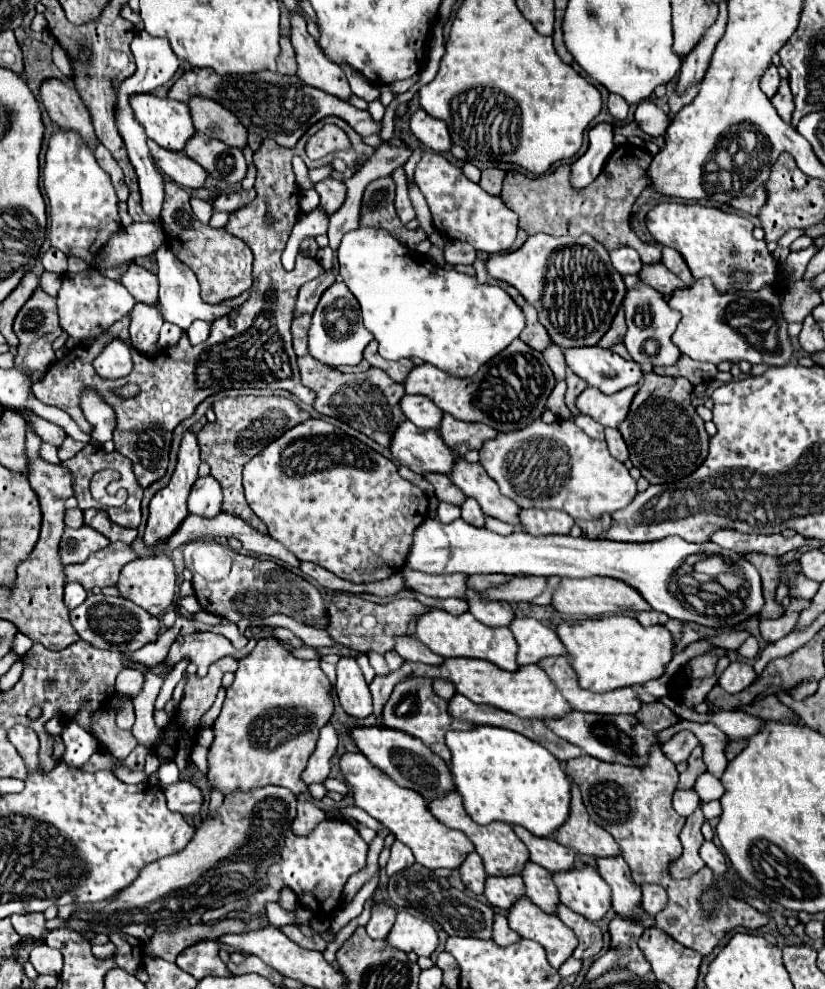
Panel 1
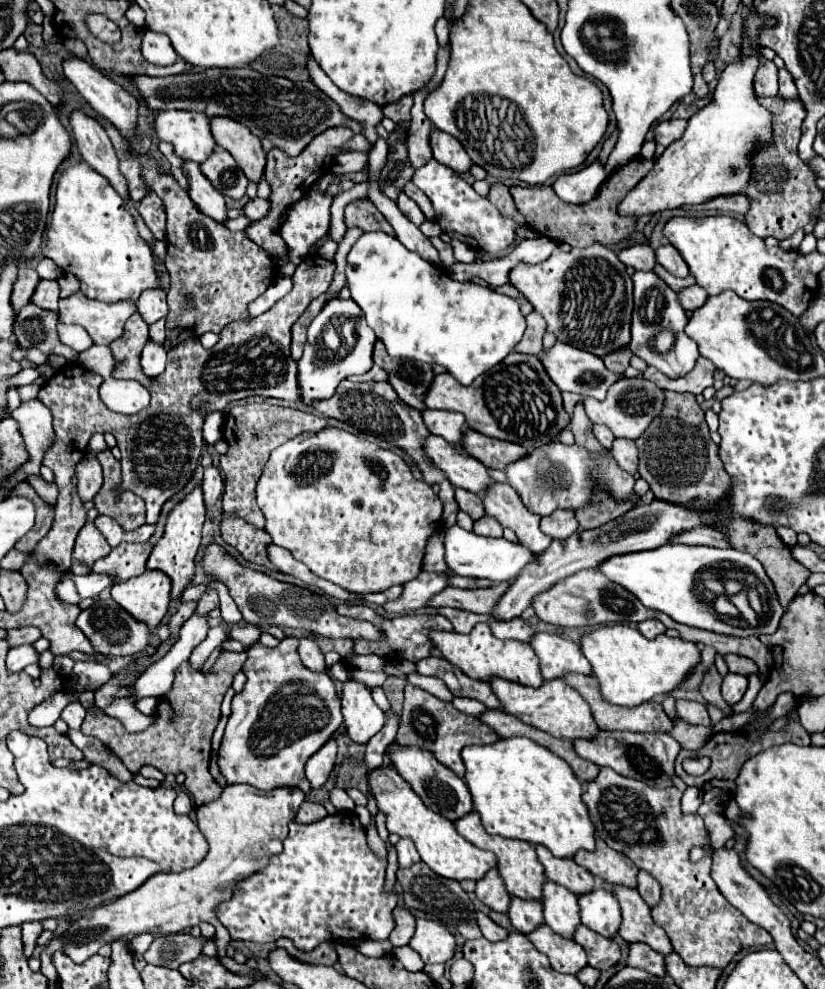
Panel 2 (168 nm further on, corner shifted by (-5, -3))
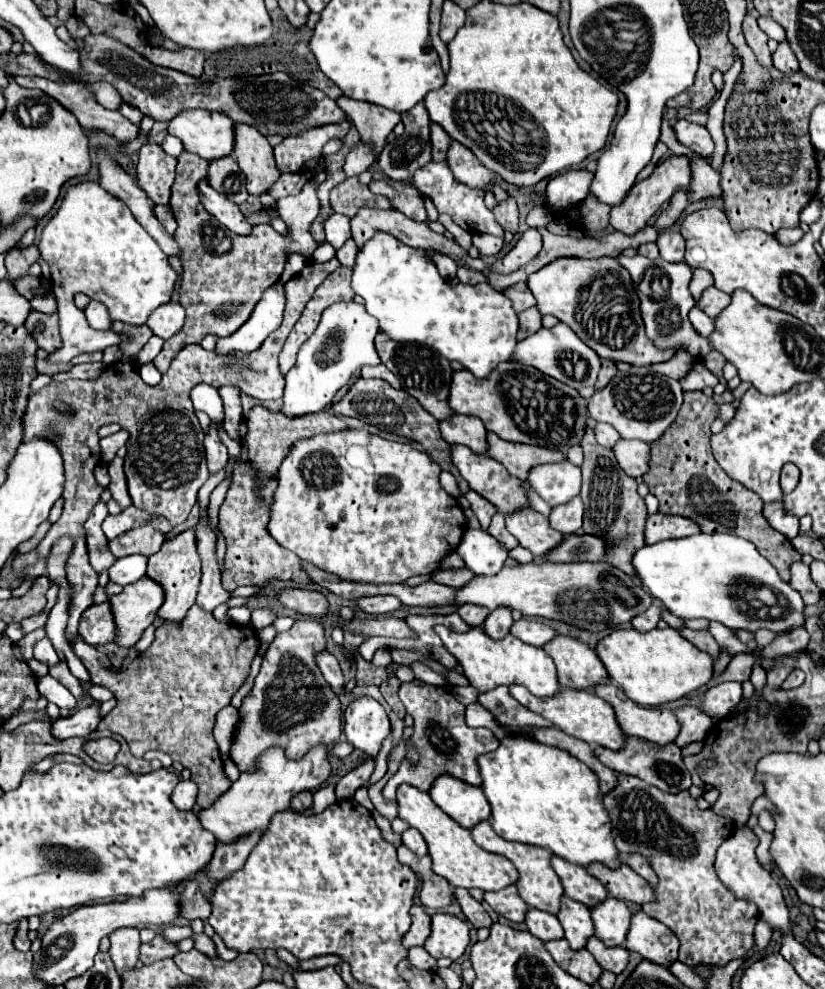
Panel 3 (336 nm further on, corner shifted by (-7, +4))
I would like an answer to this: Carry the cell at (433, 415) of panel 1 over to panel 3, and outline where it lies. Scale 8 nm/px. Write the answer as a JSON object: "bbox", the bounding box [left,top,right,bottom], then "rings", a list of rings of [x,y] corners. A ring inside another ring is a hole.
{"bbox":[440,415,488,455],"rings":[[[452,415],[444,421],[440,421],[440,431],[444,441],[450,445],[464,445],[478,455],[484,455],[488,451],[486,443],[486,427],[478,417],[470,415]]]}

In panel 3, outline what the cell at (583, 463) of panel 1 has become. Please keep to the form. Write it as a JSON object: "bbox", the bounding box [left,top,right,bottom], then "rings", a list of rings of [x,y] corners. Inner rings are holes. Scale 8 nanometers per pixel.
{"bbox":[528,461,582,507],"rings":[[[570,461],[538,465],[530,471],[528,481],[550,507],[568,503],[572,497],[580,493],[582,485],[580,469]]]}

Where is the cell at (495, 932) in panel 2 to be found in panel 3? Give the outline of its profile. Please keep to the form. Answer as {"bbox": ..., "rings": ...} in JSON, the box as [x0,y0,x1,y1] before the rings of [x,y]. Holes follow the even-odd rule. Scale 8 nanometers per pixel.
{"bbox":[454,889,492,927],"rings":[[[456,889],[454,891],[464,915],[468,917],[468,921],[474,925],[474,927],[492,927],[492,919],[486,911],[486,907],[482,903],[478,903],[466,889]]]}

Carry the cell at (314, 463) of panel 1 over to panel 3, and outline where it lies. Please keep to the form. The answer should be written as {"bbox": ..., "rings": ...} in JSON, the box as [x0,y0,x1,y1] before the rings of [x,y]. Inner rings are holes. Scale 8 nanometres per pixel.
{"bbox":[270,429,466,583],"rings":[[[348,429],[348,431],[338,431],[338,433],[330,433],[330,435],[316,435],[304,441],[298,441],[288,457],[282,461],[280,471],[278,471],[278,489],[274,495],[274,505],[272,505],[272,517],[270,517],[270,535],[286,549],[290,549],[292,553],[296,553],[302,561],[314,563],[316,567],[338,575],[340,579],[348,579],[348,581],[360,581],[360,583],[404,583],[408,577],[412,575],[432,575],[434,571],[440,569],[440,563],[446,555],[450,555],[458,545],[460,539],[466,531],[466,517],[464,511],[460,507],[460,503],[450,497],[440,481],[440,465],[434,463],[434,459],[424,453],[414,449],[408,443],[396,443],[396,441],[388,441],[382,439],[378,435],[372,435],[368,431],[358,431],[358,429]]]}

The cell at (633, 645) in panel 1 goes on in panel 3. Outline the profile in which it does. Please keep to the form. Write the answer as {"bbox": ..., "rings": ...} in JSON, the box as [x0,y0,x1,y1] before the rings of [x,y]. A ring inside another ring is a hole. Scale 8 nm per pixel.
{"bbox":[596,627,712,707],"rings":[[[672,627],[652,629],[648,633],[632,629],[612,631],[598,643],[596,653],[610,679],[624,689],[628,699],[642,707],[658,707],[682,699],[684,695],[708,685],[712,679],[712,657],[682,639],[682,635]]]}

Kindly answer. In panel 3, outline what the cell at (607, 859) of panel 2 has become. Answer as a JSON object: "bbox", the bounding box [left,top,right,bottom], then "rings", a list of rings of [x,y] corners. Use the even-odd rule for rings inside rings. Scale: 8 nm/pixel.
{"bbox":[586,863,656,907],"rings":[[[592,863],[586,869],[608,889],[610,897],[616,897],[620,901],[632,901],[640,907],[656,899],[654,889],[640,875],[636,875],[626,863],[622,863],[620,869],[608,869],[600,863]]]}

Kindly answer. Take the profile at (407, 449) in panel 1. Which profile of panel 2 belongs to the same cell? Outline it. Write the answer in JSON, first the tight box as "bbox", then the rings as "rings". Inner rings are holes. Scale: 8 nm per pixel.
{"bbox":[424,434,492,494],"rings":[[[430,434],[424,440],[424,456],[458,488],[480,494],[492,484],[484,464],[466,454],[462,446],[454,446],[444,438]]]}

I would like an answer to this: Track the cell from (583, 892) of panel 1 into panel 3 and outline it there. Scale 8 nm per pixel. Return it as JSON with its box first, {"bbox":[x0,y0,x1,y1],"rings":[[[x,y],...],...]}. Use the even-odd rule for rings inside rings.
{"bbox":[592,897,632,947],"rings":[[[608,897],[592,911],[596,937],[608,947],[622,945],[626,941],[630,917],[632,917],[632,913],[626,907],[626,903],[618,901],[614,897]]]}

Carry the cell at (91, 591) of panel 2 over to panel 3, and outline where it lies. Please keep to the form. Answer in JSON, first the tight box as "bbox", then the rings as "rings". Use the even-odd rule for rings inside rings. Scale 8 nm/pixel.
{"bbox":[110,555,148,585],"rings":[[[144,555],[122,557],[110,567],[110,581],[118,583],[118,585],[134,583],[146,575],[146,563],[148,563],[148,557],[144,557]]]}

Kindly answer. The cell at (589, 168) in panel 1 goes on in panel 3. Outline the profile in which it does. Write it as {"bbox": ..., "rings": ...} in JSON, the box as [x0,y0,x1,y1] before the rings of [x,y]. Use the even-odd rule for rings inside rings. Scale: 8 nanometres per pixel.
{"bbox":[546,171,592,215],"rings":[[[568,171],[550,179],[546,187],[546,209],[554,215],[562,215],[568,207],[576,207],[588,197],[588,187],[592,183],[592,173],[588,171]]]}

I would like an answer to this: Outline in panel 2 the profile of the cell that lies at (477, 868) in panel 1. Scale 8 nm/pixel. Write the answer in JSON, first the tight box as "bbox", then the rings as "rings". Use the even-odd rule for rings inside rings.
{"bbox":[474,870,510,912],"rings":[[[490,870],[490,874],[486,874],[486,878],[480,878],[476,882],[476,890],[474,894],[486,904],[490,906],[492,910],[496,912],[504,912],[508,910],[508,904],[510,904],[510,894],[502,882],[502,878],[498,876],[498,870]]]}

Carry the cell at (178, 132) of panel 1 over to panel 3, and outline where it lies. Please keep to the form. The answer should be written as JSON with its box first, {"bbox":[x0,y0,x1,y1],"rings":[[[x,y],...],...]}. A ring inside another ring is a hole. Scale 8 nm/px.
{"bbox":[168,109,236,161],"rings":[[[190,109],[170,121],[168,133],[182,141],[184,151],[214,161],[232,153],[234,129],[236,123],[222,113]]]}

